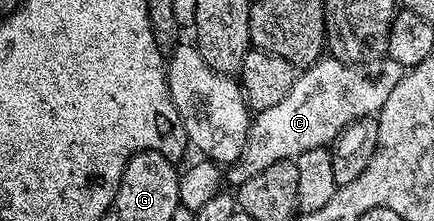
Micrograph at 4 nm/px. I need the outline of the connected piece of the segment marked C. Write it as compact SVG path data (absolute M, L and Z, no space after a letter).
M331 55L325 56L315 65L311 65L309 69L303 70L297 76L294 87L290 87L290 95L286 95L286 99L282 99L282 103L261 113L256 113L251 118L248 136L242 142L240 156L231 162L229 169L232 170L226 173L227 180L229 177L233 181L233 186L239 187L242 183L246 183L246 179L258 175L258 171L266 171L266 167L270 167L270 163L295 159L298 155L302 155L302 151L331 146L332 142L336 140L336 136L350 122L356 121L359 117L373 116L379 105L384 102L384 96L392 90L393 82L387 81L384 77L375 81L374 78L367 77L364 73L367 72L354 71L353 66L337 61Z

